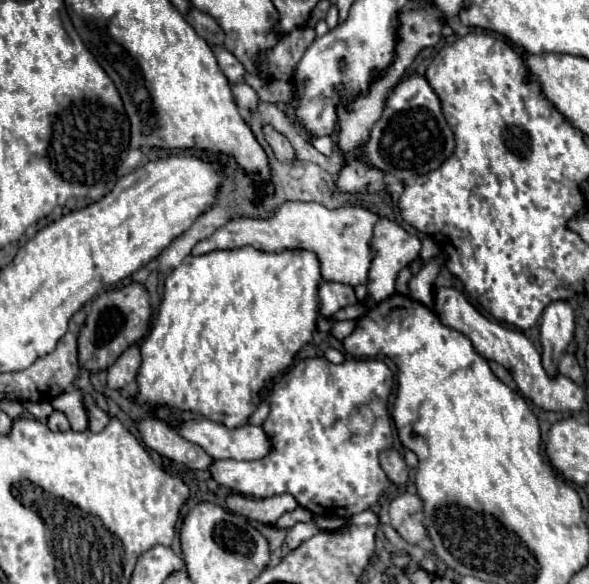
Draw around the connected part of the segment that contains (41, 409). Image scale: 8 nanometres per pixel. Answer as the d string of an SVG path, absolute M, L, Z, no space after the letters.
M43 401L43 403L25 403L25 409L33 415L33 417L37 417L37 419L47 419L51 413L53 413L53 407L51 407L51 403L47 403L47 401Z

